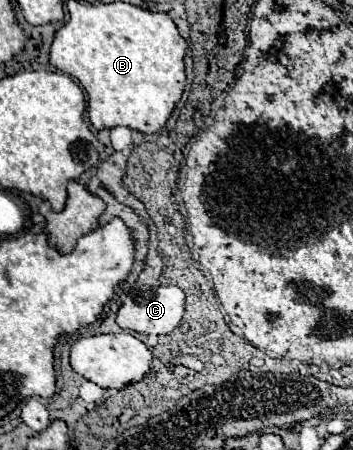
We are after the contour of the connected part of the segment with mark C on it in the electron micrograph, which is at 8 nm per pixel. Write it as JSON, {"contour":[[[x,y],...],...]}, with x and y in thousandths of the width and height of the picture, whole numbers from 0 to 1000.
{"contour":[[[450,633],[450,638],[394,638],[394,642],[377,642],[365,647],[354,660],[348,660],[348,673],[331,691],[331,722],[343,731],[365,731],[365,736],[382,736],[382,740],[405,740],[405,744],[473,744],[484,740],[513,704],[518,704],[518,691],[524,691],[524,651],[507,642],[507,638],[490,638],[490,633]]]}

